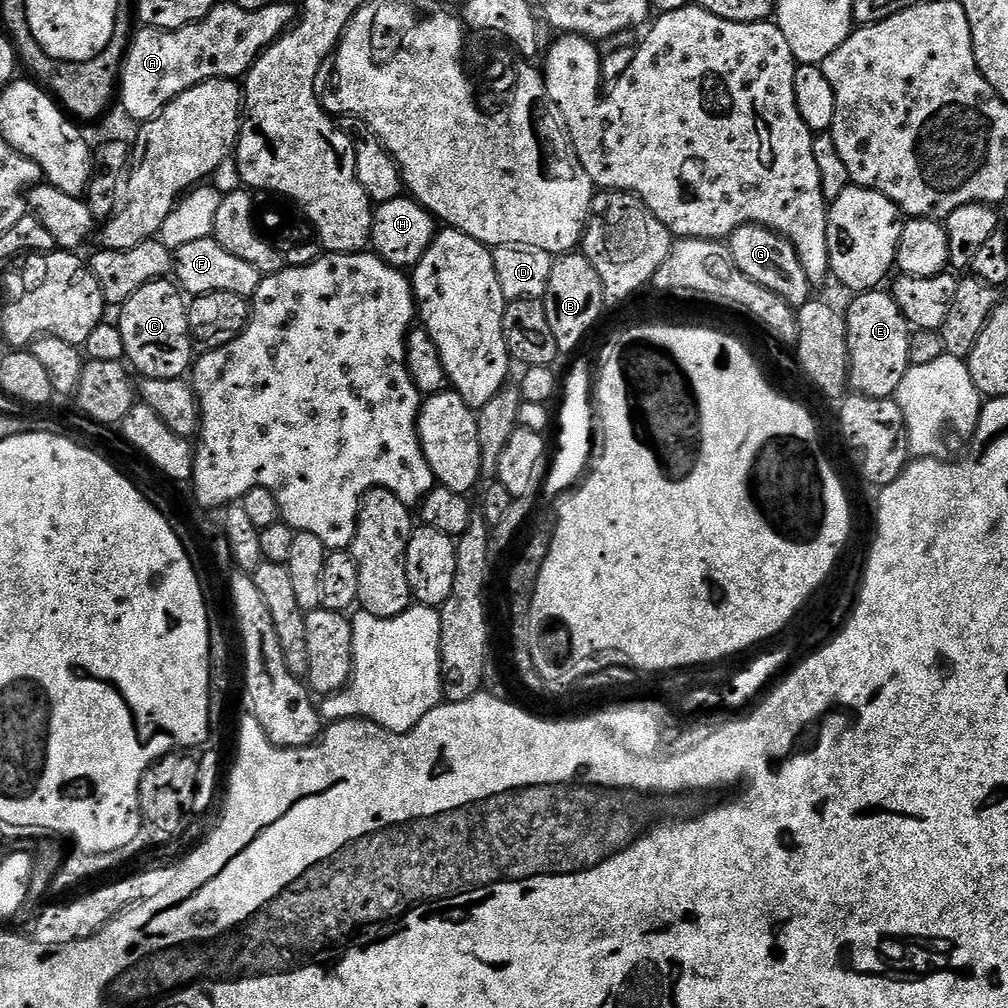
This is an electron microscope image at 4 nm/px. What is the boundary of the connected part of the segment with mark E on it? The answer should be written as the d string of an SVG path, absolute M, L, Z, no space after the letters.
M873 290L862 292L851 297L852 305L846 308L848 321L848 383L853 393L869 396L870 398L882 398L887 400L895 397L898 386L904 380L910 367L910 342L913 329L907 318L898 308L898 302L894 302L891 291Z

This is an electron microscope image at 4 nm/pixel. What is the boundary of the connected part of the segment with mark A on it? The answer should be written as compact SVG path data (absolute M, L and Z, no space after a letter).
M234 2L228 4L213 3L210 14L193 24L182 26L173 32L161 28L141 27L133 35L128 54L124 57L118 81L118 100L124 104L126 111L137 122L152 120L178 94L190 90L190 86L198 86L207 80L236 80L243 77L252 63L258 59L280 36L292 27L298 12L288 4L273 2L270 6L262 6L262 10L242 10Z

